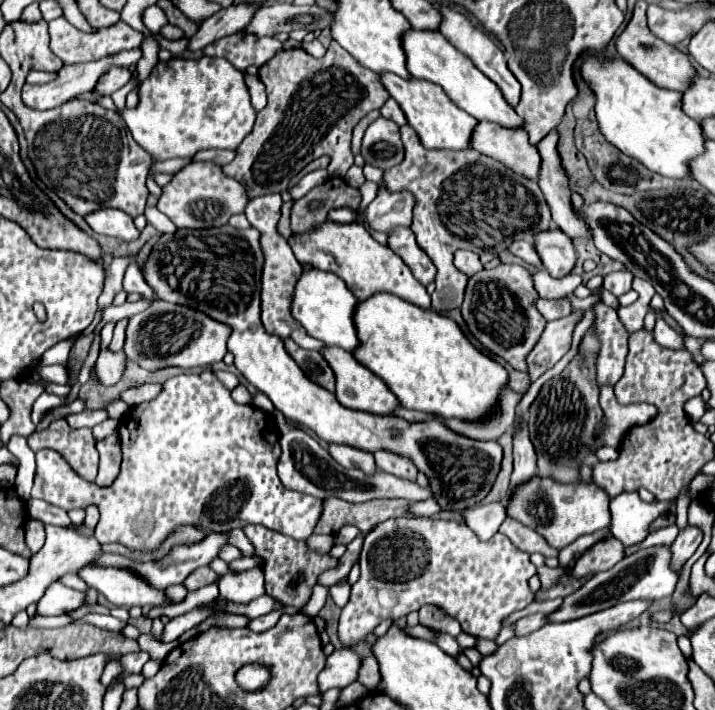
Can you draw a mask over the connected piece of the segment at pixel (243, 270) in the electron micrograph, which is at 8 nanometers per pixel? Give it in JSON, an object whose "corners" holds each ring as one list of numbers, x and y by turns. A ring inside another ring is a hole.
{"corners":[[230,224,220,228,206,228,206,230,176,230,174,234,162,234,144,268,146,282,154,288,160,300,190,306,202,310,204,314,212,316,218,322,226,322,232,326,232,334,228,338,228,350,234,354,234,366,244,374,244,378,254,384,260,392,264,392,276,410,280,410,288,420,298,422,310,428,320,440,324,442,340,442,348,446,356,446,358,450,376,452,388,450,400,456,406,456,414,462,414,466,428,476,430,490,434,500,442,510,466,510,486,498,492,490,492,484,500,472,502,462,502,446,496,440,472,440,464,434,458,434,444,426,440,420,424,420,424,422,408,422,400,416,376,416,370,412,360,412,342,406,336,396,322,386,310,382,304,372,296,366,290,354,284,348,282,338,268,334,260,322,260,276,264,266,264,252,260,252,260,232,256,228,236,230]]}

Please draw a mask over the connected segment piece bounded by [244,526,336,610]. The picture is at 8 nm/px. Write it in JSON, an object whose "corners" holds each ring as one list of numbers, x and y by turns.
{"corners":[[246,526,244,534,256,546,256,556,264,560,262,570,266,576,266,594,276,598,284,606,296,606,300,610,308,602,312,588,318,582,318,576,336,566,336,560,328,554,314,554,306,548,306,542,298,542,272,530,264,530,264,526]]}

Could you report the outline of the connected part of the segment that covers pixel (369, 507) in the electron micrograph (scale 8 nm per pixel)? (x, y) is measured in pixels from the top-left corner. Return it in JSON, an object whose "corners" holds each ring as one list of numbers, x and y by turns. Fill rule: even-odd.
{"corners":[[326,498,324,512,320,522,316,524,314,534,330,534,334,536,342,526,352,524,360,528,362,534,368,534,372,526,398,516,412,516,408,512,408,504,400,498,374,498,362,504,350,504,340,498]]}

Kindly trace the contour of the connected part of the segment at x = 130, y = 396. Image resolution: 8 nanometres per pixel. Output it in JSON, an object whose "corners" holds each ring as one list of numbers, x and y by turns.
{"corners":[[142,384,142,386,134,386,134,388,128,388,120,394,120,398,128,404,128,406,134,406,134,404,140,404,140,402,146,402,146,400,152,400,160,394,160,388,162,384]]}

